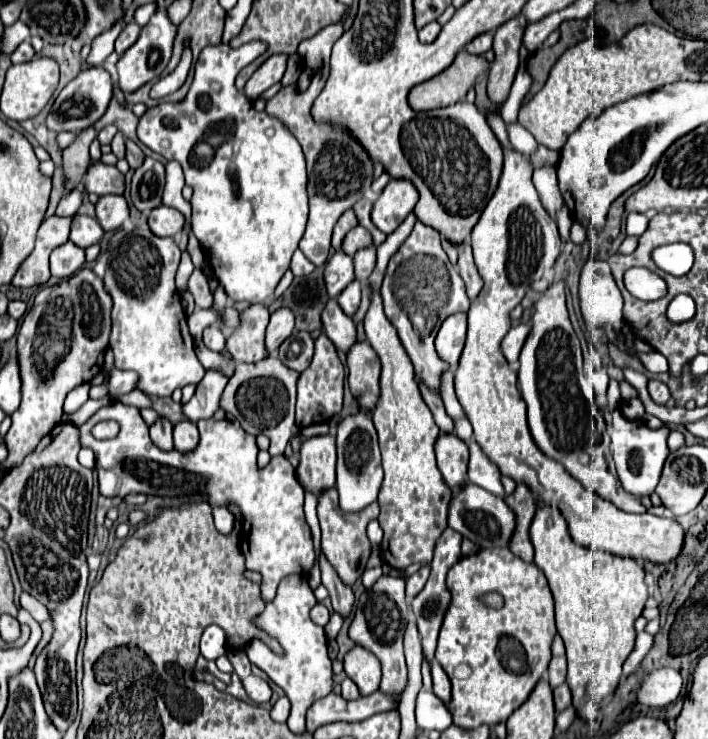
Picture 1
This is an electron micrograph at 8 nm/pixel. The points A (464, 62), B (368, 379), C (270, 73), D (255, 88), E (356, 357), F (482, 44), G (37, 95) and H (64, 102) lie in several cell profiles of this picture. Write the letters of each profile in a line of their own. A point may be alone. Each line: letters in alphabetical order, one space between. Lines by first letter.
A
B E
C D
F
G
H

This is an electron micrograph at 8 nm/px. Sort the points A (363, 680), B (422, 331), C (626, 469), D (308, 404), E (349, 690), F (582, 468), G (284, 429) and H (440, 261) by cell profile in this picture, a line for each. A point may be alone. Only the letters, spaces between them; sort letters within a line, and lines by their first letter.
A
B H
C
D
E
F
G

